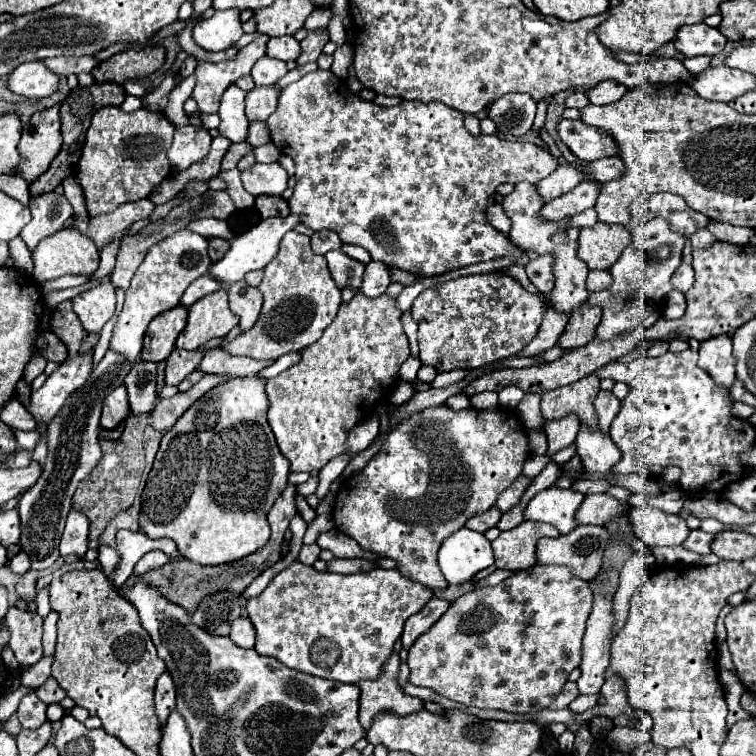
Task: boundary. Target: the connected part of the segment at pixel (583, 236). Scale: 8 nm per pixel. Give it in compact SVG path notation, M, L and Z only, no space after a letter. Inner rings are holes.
M596 223L592 227L580 229L578 237L578 257L588 265L588 269L610 269L612 263L630 245L630 231L622 225Z

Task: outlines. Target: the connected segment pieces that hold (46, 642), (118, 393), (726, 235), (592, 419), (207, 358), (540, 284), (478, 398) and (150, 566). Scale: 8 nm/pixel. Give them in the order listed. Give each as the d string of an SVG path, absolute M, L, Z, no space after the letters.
M52 611L46 621L44 621L44 635L42 635L42 649L44 649L44 657L54 655L54 645L56 645L56 619L58 615Z
M120 385L104 399L100 427L102 429L116 429L128 415L130 415L130 405L128 405L128 397L126 397L126 387Z
M710 221L708 231L726 243L734 243L734 245L748 245L748 239L754 235L752 229L746 227L736 227L736 225L728 225L728 223L718 223L718 221Z
M588 375L586 379L580 379L566 387L558 387L554 391L546 391L542 395L542 415L550 421L576 413L582 423L588 423L588 427L596 429L598 421L592 403L598 391L600 379L596 375Z
M212 349L210 353L206 353L202 357L202 363L196 367L202 373L212 373L212 375L236 375L236 377L244 377L244 375L256 375L260 369L272 365L266 361L256 361L252 357L232 357L230 353L226 353L224 349Z
M538 255L532 261L528 261L526 265L526 273L528 279L536 285L536 289L542 295L550 295L552 287L554 287L554 275L552 275L552 255Z
M478 393L470 395L470 405L476 409L496 409L498 407L498 393Z
M150 551L150 553L146 553L146 555L136 563L134 573L136 573L136 575L142 575L144 571L154 571L154 569L158 569L158 567L164 567L166 561L168 561L168 557L166 557L162 551Z

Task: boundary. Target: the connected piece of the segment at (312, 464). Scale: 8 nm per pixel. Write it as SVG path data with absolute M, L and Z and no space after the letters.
M356 293L352 301L342 303L336 319L326 327L324 335L318 343L302 349L302 359L290 369L282 371L278 377L266 383L268 395L268 423L276 435L276 443L282 455L290 461L290 469L320 471L330 459L344 453L348 433L360 423L370 419L376 413L376 407L388 399L390 387L398 383L398 369L410 355L408 337L402 329L402 311L396 307L396 299L386 293L380 297L366 297L364 293Z

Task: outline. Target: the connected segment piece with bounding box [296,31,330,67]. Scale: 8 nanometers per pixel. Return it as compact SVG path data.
M310 31L308 37L300 43L302 53L296 59L296 67L302 67L302 65L306 65L310 61L316 61L318 55L322 53L322 47L328 43L328 39L330 39L328 31Z

